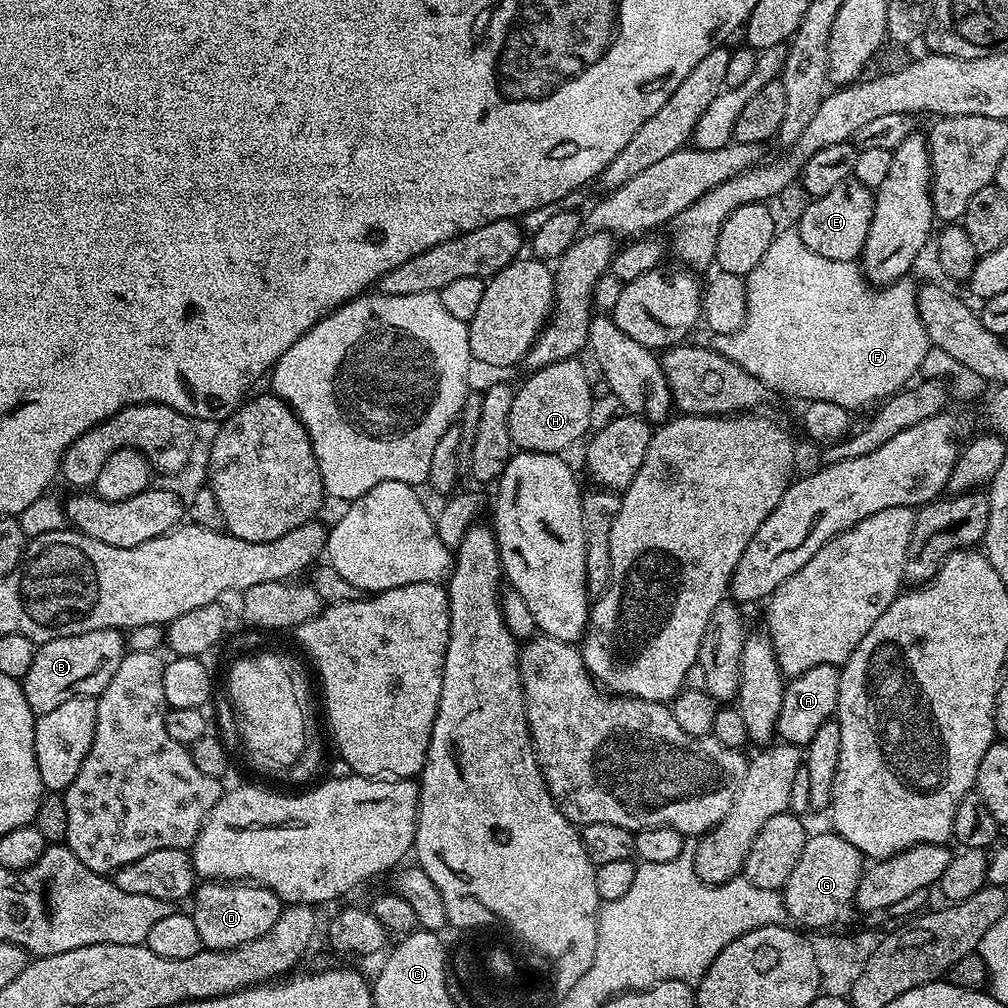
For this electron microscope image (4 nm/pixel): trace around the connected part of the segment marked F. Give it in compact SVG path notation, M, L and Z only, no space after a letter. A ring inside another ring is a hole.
M799 231L777 232L775 238L770 242L770 247L766 249L766 255L758 261L758 266L754 266L754 270L750 270L750 274L745 279L746 314L741 328L734 333L717 335L714 347L726 358L738 362L738 366L742 366L742 370L746 370L746 374L754 374L754 378L758 378L758 382L765 384L773 393L782 392L786 396L797 396L800 402L809 400L838 402L838 406L849 410L864 408L867 404L872 403L875 405L877 402L887 400L895 392L899 392L919 373L923 359L930 347L926 326L922 326L922 318L918 314L918 302L916 301L918 288L915 283L912 285L910 281L911 279L905 278L896 280L892 284L874 285L865 276L863 267L856 260L822 258L822 254L814 254L814 250L810 250L810 246L806 246L806 242L802 242Z

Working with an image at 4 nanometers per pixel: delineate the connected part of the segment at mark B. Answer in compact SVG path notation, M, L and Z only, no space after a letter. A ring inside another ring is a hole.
M119 628L54 638L39 645L34 662L22 681L26 702L33 712L39 714L54 710L54 706L62 706L62 702L75 696L99 697L100 692L106 690L110 678L114 678L114 670L118 670L125 651L126 636Z

